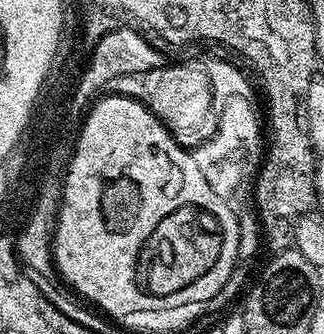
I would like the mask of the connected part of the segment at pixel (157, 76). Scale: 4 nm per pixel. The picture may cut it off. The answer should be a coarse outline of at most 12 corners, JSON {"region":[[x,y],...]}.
{"region":[[166,62],[121,83],[194,150],[218,131],[205,63]]}

